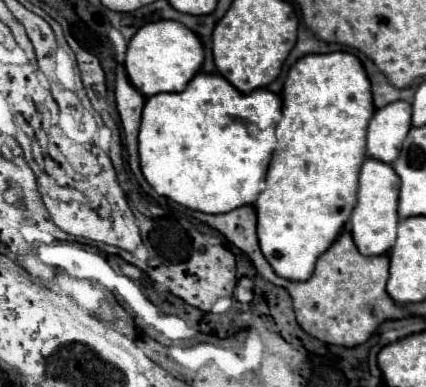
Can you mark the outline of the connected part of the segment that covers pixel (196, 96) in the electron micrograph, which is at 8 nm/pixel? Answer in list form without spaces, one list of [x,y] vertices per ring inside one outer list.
[[[197,73],[181,93],[159,93],[145,101],[139,157],[147,183],[163,197],[201,213],[227,213],[243,205],[253,205],[261,193],[267,165],[275,149],[275,127],[281,119],[281,99],[267,91],[255,89],[249,95],[239,93],[219,75]]]

